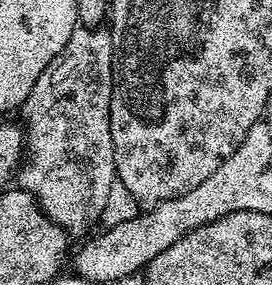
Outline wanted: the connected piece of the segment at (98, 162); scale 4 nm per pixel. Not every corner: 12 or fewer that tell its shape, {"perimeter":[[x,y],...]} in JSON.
{"perimeter":[[77,27],[22,106],[18,185],[68,233],[117,179],[111,32]]}

